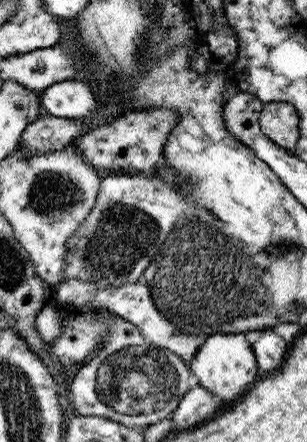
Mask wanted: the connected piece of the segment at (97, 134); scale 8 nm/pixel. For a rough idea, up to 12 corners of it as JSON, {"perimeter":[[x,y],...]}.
{"perimeter":[[132,110],[72,146],[101,176],[148,177],[175,110]]}

